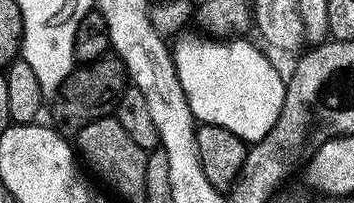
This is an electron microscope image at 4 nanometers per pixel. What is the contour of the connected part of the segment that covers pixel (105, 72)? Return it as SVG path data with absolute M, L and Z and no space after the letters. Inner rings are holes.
M109 53L103 59L95 59L93 63L80 63L73 67L64 84L57 89L51 100L50 111L52 107L53 119L51 122L61 132L78 133L83 127L90 125L90 121L107 119L115 112L124 88L129 86L129 83L124 62L116 58L115 54Z

